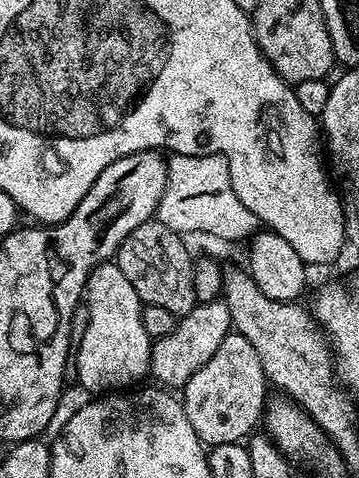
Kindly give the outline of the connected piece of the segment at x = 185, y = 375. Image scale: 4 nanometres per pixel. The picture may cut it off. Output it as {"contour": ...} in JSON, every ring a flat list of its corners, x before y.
{"contour":[[221,301,199,303,176,322,173,333,165,333,165,337,152,342,150,378,167,389,183,388,189,377,193,377,213,353,217,353,217,345,221,345,232,331,229,309]]}

